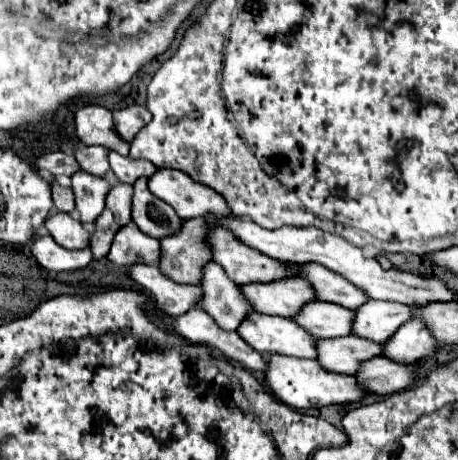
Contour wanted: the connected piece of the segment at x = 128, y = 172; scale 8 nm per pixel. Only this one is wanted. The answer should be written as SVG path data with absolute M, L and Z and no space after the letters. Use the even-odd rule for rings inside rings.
M109 151L109 165L111 165L111 171L117 175L117 179L123 183L129 183L129 185L133 185L135 179L139 179L139 177L153 175L157 169L151 161L123 157L113 151Z

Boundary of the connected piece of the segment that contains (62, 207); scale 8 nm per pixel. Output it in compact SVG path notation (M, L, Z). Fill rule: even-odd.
M53 181L51 191L53 191L53 203L59 211L71 213L75 209L75 197L73 197L73 191L69 187L61 187L57 181Z

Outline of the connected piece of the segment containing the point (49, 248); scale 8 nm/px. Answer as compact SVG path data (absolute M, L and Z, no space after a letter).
M39 235L33 239L31 245L31 253L33 257L39 261L39 265L47 271L77 271L83 269L91 263L91 251L89 249L81 249L81 251L67 251L61 249L61 245L57 245L53 241L53 237L49 235Z

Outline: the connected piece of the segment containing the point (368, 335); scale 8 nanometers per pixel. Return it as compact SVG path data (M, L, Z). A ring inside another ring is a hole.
M369 299L361 309L355 309L353 319L353 335L383 343L389 339L399 325L411 319L411 307L391 301Z

